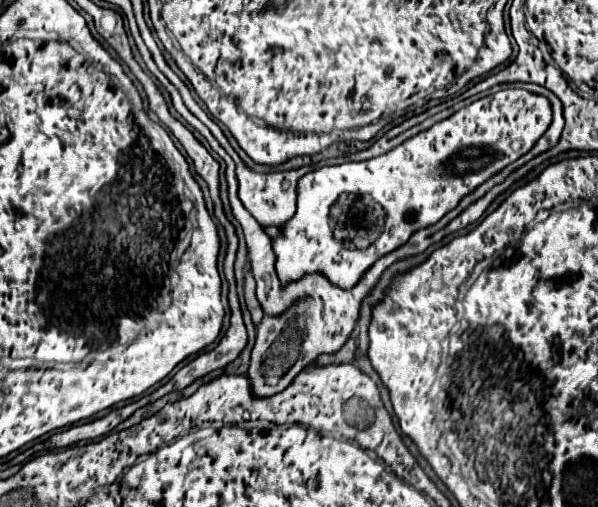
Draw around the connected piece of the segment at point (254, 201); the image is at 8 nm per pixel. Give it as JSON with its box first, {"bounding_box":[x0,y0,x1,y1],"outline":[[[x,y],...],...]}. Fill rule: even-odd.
{"bounding_box":[232,154,314,226],"outline":[[[238,154],[232,156],[236,162],[236,176],[238,176],[238,196],[242,204],[252,212],[252,216],[262,226],[284,226],[294,214],[296,214],[296,198],[298,198],[298,180],[314,170],[312,166],[302,166],[298,170],[286,170],[286,172],[272,172],[272,174],[256,174],[252,172]],[[292,176],[292,178],[290,178]],[[292,180],[292,182],[290,182]],[[290,182],[290,184],[288,184]]]}

